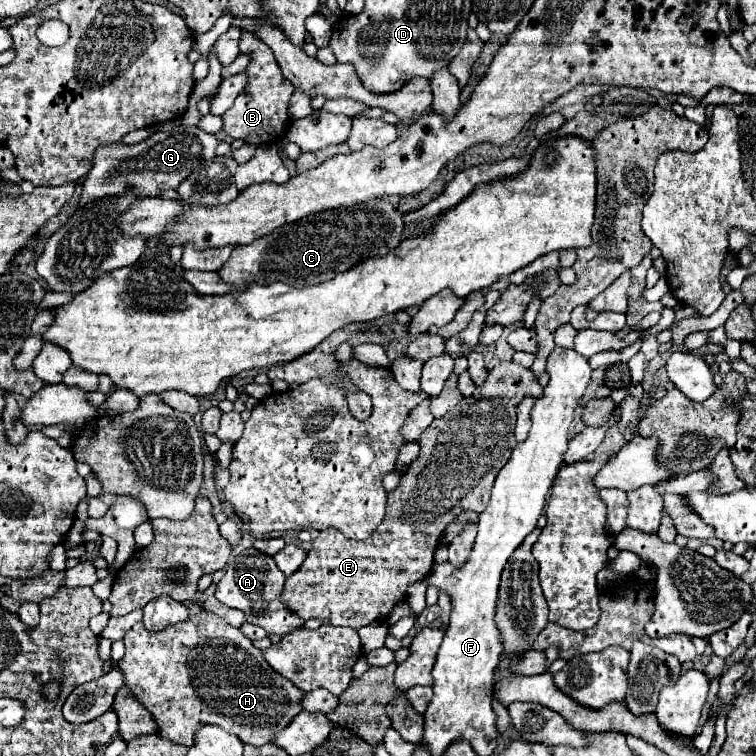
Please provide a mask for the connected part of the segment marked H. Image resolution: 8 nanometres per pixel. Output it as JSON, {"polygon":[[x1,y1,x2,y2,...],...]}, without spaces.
{"polygon":[[203,611,183,623,167,627,161,633,149,633,143,623,135,623,125,633,123,643,125,657,119,661,119,667,123,671,125,685,131,689,131,695,153,715,157,733,173,743,181,743,185,747,195,745,195,735,201,723,211,723,237,735,245,745,261,747,273,741,279,731,283,731,293,717,303,711,301,699,305,697,305,691,299,691,289,679,283,679,283,675,269,669,261,649,257,649,253,641,247,639,237,627,213,613]]}

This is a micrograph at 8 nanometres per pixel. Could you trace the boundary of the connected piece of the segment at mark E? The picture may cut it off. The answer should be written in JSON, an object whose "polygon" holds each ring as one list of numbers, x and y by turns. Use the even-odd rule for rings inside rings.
{"polygon":[[513,361,499,363,493,371,489,371,483,387,475,389,473,397,465,397,459,407,451,409,445,417,435,419,421,435,421,455,407,473,401,477,401,485,389,495,387,499,387,515,383,523,377,527,377,531,363,539,345,539,339,531,319,533,319,537,313,541,313,549,307,553,307,559,303,561,301,569,295,571,291,577,287,577,281,603,287,605,289,611,299,615,301,619,321,619,329,625,343,625,359,629,363,625,381,623,387,619,391,609,405,599,405,591,411,583,421,581,429,575,433,567,433,553,439,545,441,533,445,527,463,511,475,511,483,513,493,481,497,473,503,469,503,463,511,457,511,451,515,447,515,413,517,405,521,403,523,395,539,395,541,387,533,375,531,369,525,369]]}

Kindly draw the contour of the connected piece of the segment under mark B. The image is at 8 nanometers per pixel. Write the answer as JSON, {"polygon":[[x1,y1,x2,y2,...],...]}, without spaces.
{"polygon":[[243,31,243,39,239,41,241,53,251,53,253,61,245,69,249,73,249,83,243,89,243,93,235,99,235,105,223,115,223,129,233,139,241,139,243,143,263,145,263,143,277,143,291,121,287,107,289,99,295,91,289,79,283,79,283,73,279,71,279,65,275,63,275,57,271,55,271,49,257,39,253,33]]}

